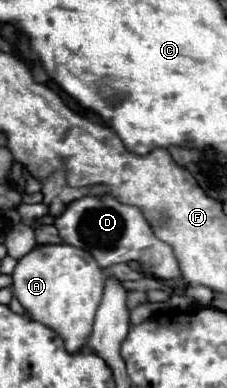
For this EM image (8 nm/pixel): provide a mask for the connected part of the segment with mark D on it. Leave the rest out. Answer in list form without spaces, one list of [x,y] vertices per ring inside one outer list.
[[[85,196],[69,204],[65,214],[55,220],[59,236],[81,250],[87,250],[101,268],[119,264],[119,262],[139,262],[147,276],[155,276],[157,280],[171,280],[181,276],[179,262],[169,244],[161,242],[141,210],[135,206],[125,206],[111,196]]]

